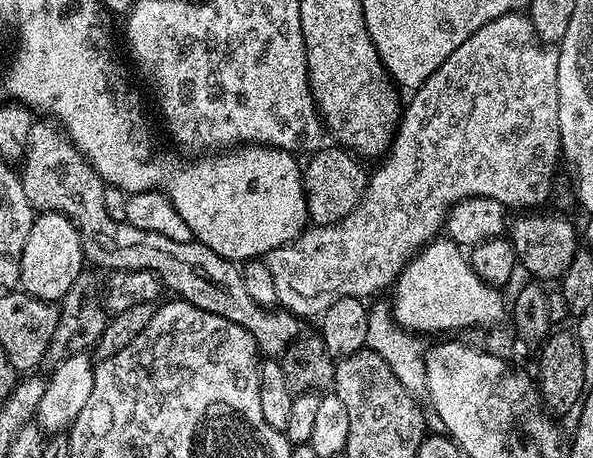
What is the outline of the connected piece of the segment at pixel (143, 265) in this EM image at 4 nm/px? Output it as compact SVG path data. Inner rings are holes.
M55 121L48 123L33 122L28 138L28 148L24 150L22 166L18 174L20 184L30 201L33 212L43 213L53 211L59 215L65 215L69 221L78 229L78 237L82 241L85 260L93 268L108 267L109 272L113 271L149 271L160 279L165 288L173 291L173 296L179 297L183 302L194 305L206 313L214 313L218 317L226 317L226 321L234 321L234 325L242 325L254 337L257 348L265 356L280 357L284 351L296 339L302 335L300 323L301 316L293 315L292 312L283 309L273 309L258 305L254 297L250 297L246 289L246 281L242 281L242 270L233 260L226 257L218 257L214 249L198 242L170 241L170 237L162 237L162 233L154 233L146 229L138 229L129 223L119 223L106 213L106 197L104 188L106 186L99 173L88 163L80 150L72 143L71 137L65 133L64 128Z

